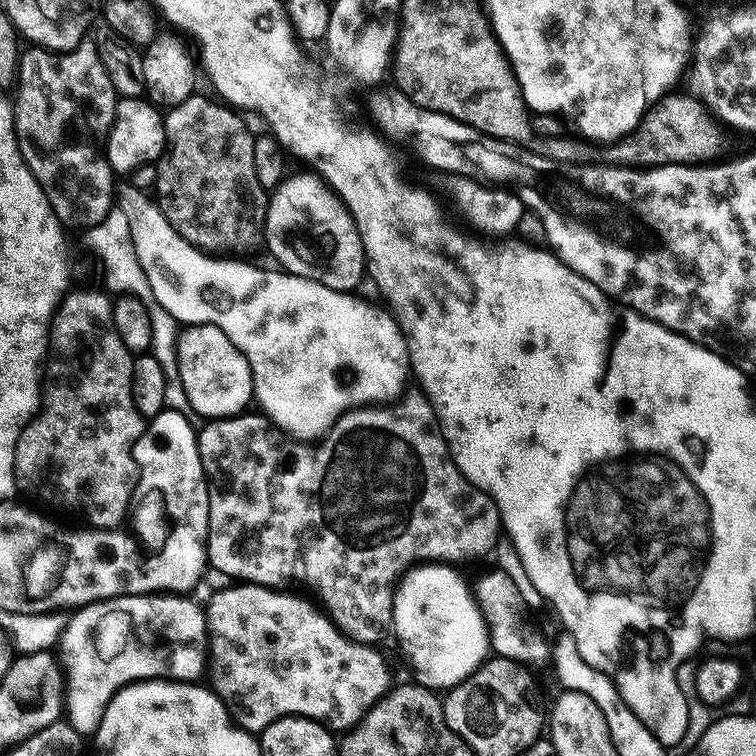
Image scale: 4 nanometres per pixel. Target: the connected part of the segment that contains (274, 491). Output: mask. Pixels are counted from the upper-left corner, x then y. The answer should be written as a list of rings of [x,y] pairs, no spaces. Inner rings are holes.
[[[412,390],[399,401],[400,412],[391,412],[388,406],[363,406],[339,416],[334,426],[315,443],[298,441],[280,431],[267,416],[241,414],[225,416],[222,420],[208,420],[199,429],[196,445],[202,458],[204,476],[208,479],[208,562],[209,565],[236,582],[261,584],[264,588],[287,589],[288,584],[305,584],[322,605],[329,620],[344,635],[357,644],[379,645],[384,635],[392,632],[392,603],[396,585],[417,562],[439,562],[460,566],[463,560],[476,560],[484,556],[502,536],[500,511],[491,496],[481,488],[475,488],[464,479],[452,455],[444,435],[440,432],[440,422],[427,396],[419,390]]]

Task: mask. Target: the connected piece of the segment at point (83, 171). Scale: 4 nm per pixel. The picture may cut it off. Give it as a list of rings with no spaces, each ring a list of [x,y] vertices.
[[[86,38],[67,50],[49,50],[35,46],[25,49],[18,56],[16,100],[14,96],[11,101],[20,153],[26,166],[30,166],[35,180],[42,186],[60,224],[70,230],[90,229],[106,218],[115,203],[116,174],[108,165],[104,145],[114,122],[118,94],[110,82],[110,74],[106,74],[97,41],[92,41],[92,38]]]

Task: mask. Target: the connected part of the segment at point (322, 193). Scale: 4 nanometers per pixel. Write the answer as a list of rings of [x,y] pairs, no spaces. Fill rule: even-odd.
[[[300,172],[297,176],[285,175],[268,198],[268,213],[264,219],[262,240],[268,243],[268,252],[277,260],[283,271],[322,282],[339,292],[352,292],[366,276],[364,243],[352,212],[341,200],[335,188],[320,174]]]

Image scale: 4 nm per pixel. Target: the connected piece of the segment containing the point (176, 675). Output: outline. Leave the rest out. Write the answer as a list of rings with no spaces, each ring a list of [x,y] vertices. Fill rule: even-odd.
[[[184,594],[115,596],[75,609],[58,637],[66,723],[88,738],[119,688],[137,680],[196,682],[206,672],[206,612]]]

